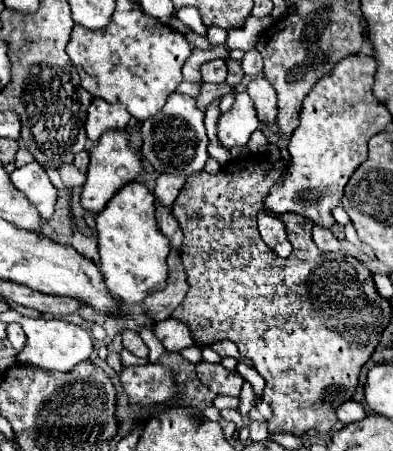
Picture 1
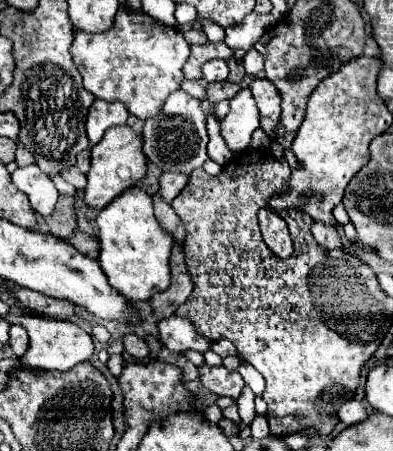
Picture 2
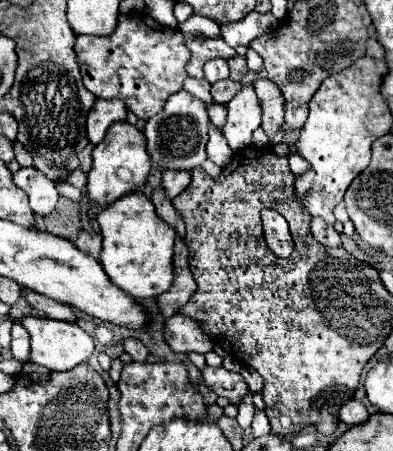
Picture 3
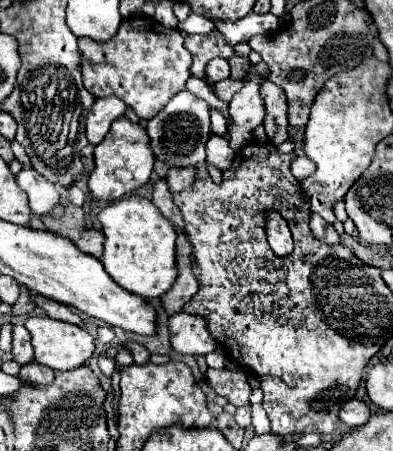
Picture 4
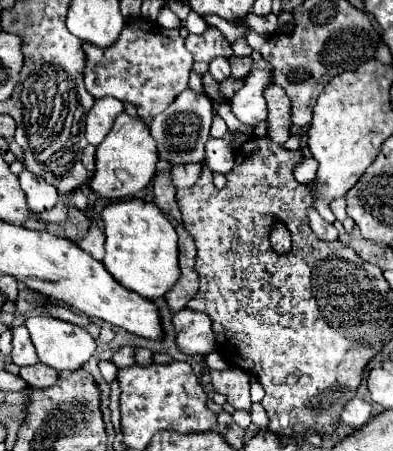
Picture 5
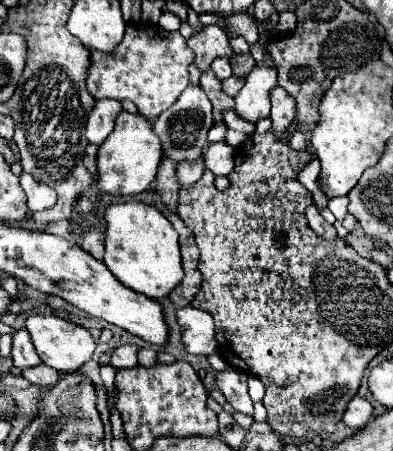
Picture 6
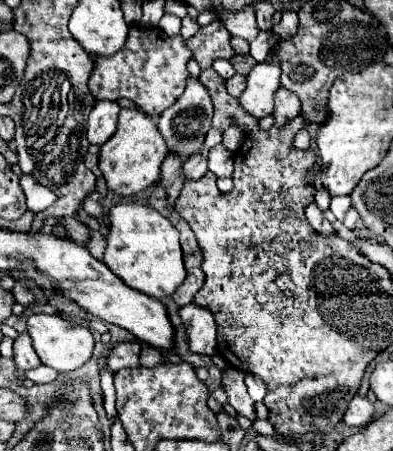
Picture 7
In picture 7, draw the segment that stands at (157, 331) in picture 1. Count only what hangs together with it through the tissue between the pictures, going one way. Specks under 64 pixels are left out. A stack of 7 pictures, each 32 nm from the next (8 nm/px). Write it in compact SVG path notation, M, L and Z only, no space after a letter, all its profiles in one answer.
M196 304L180 308L180 318L186 328L186 340L194 354L216 354L216 322L210 310Z

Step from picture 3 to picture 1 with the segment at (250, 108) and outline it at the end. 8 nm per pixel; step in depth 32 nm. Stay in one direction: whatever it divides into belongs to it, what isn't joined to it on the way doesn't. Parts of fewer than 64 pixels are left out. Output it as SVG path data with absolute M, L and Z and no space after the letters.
M246 92L236 94L234 106L218 118L218 142L224 148L244 146L250 134L258 128L258 116Z

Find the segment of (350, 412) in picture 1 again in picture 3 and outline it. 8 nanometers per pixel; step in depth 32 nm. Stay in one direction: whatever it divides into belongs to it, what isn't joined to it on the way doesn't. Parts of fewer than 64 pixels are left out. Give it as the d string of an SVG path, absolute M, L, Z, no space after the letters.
M348 400L342 408L340 408L340 420L348 426L354 426L354 424L362 424L368 420L368 410L362 402L358 400Z

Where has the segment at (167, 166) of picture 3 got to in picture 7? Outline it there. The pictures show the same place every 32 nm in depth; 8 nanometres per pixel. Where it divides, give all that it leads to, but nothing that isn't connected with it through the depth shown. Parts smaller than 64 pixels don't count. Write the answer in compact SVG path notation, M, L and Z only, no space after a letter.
M188 78L184 94L168 110L164 110L164 114L160 116L156 126L158 126L158 132L162 134L164 142L168 144L170 154L180 156L182 160L198 154L202 144L204 144L206 132L212 126L212 100L210 100L206 88L198 80Z

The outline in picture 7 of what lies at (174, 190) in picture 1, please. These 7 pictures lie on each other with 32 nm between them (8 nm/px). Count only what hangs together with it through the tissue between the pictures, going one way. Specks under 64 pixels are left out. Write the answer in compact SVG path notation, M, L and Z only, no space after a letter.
M196 154L196 156L182 162L182 178L184 178L184 182L198 180L200 176L206 174L206 170L208 170L206 156L202 156L202 154Z

